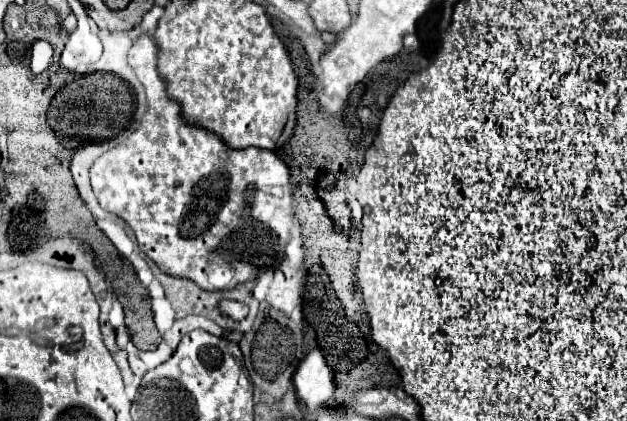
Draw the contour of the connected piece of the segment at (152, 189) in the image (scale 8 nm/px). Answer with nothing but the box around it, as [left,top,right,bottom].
[89,34,293,290]

